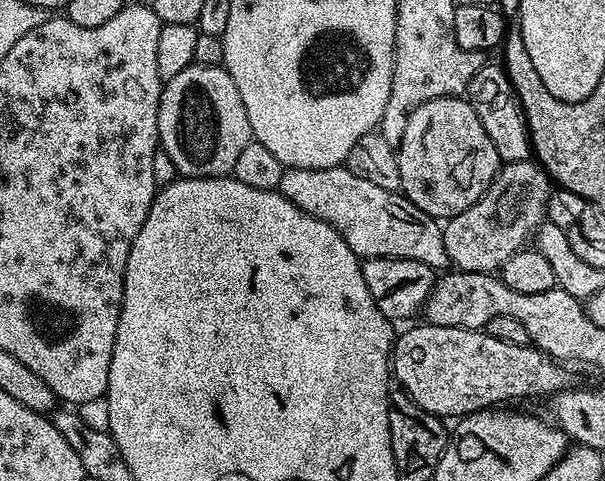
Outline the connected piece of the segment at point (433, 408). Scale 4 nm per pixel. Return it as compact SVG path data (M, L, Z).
M419 324L412 326L404 335L395 339L390 355L390 370L398 381L399 389L412 402L428 414L441 420L459 420L476 410L486 410L508 404L511 398L536 398L539 394L551 396L569 385L568 374L556 359L544 354L529 344L519 346L506 340L490 336L487 329L467 330L466 328L446 328Z

